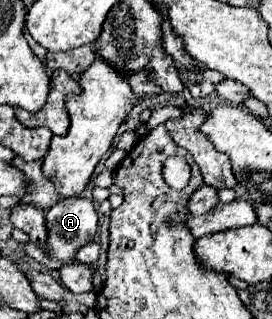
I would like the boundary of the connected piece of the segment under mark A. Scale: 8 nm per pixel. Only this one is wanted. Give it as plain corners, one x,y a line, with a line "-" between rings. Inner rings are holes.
71,198
59,200
45,214
49,228
49,246
51,256
69,262
75,252
89,244
98,228
98,213
93,200
89,198

